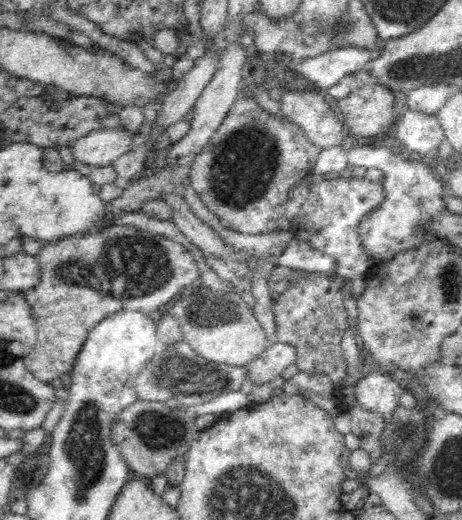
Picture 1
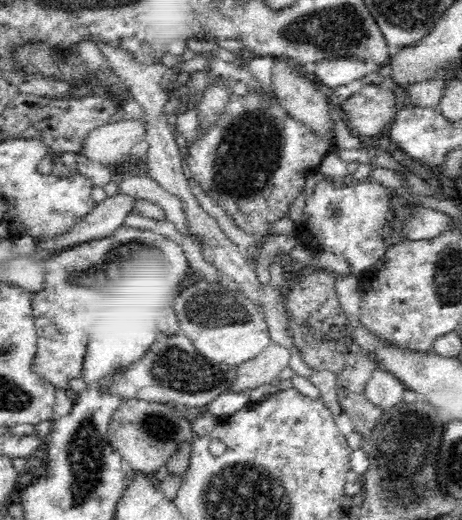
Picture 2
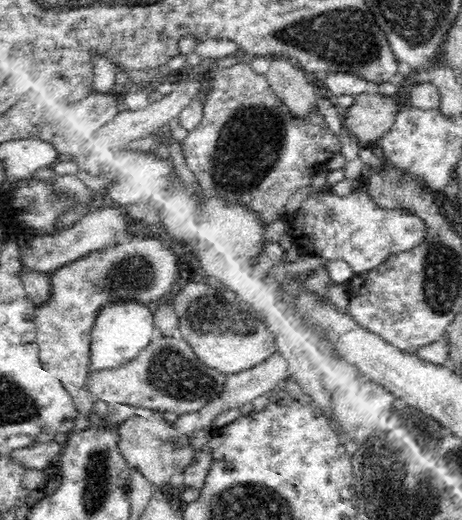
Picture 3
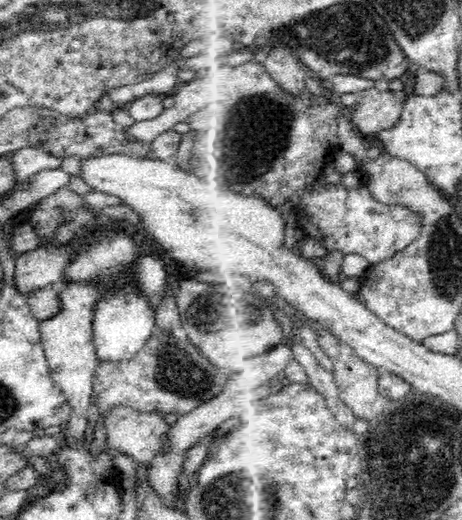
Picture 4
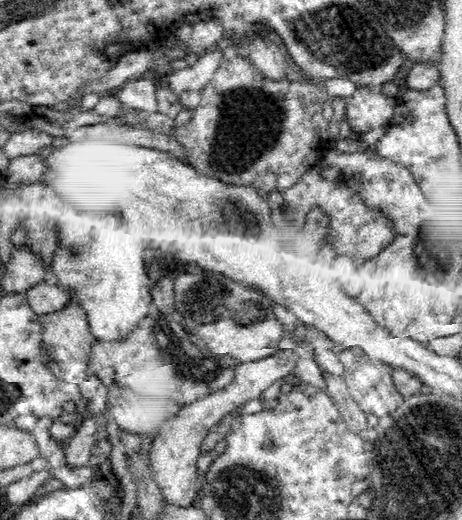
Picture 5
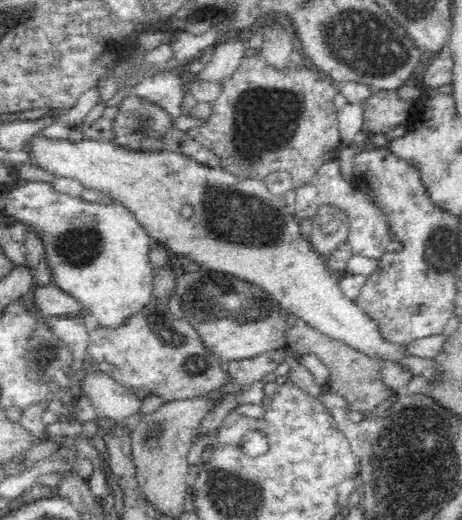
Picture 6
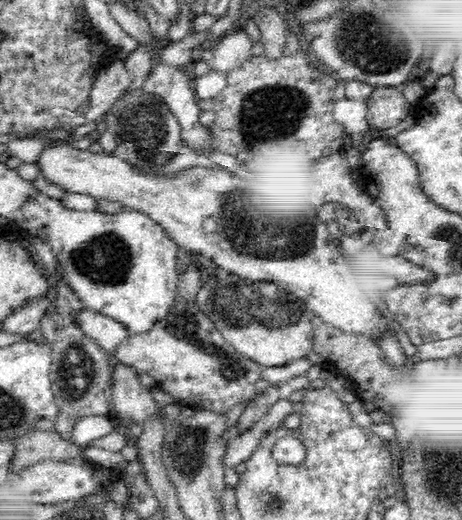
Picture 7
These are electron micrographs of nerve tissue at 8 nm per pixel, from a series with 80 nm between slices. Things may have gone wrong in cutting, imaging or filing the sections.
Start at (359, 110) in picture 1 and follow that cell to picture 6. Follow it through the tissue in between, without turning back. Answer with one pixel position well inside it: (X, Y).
(384, 111)

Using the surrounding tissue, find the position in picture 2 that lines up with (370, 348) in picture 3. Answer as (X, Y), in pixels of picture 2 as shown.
(381, 341)

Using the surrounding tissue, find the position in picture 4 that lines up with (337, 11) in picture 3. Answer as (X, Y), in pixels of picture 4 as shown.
(334, 5)

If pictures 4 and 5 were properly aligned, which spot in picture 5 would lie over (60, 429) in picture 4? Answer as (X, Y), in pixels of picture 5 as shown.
(70, 419)

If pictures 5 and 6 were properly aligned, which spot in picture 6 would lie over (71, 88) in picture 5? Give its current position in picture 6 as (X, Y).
(84, 89)

